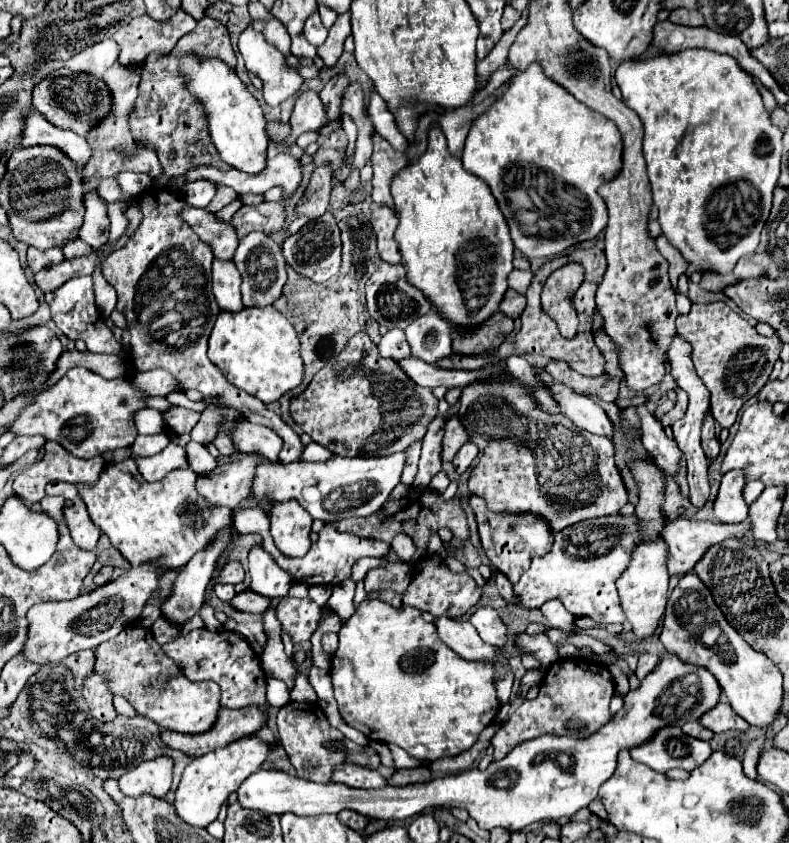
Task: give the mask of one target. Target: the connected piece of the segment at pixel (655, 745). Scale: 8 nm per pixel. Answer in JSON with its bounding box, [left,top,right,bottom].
[631,726,713,774]

